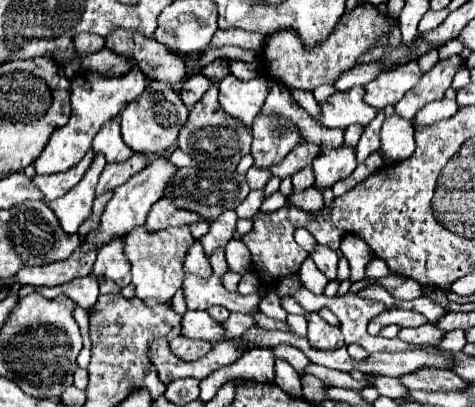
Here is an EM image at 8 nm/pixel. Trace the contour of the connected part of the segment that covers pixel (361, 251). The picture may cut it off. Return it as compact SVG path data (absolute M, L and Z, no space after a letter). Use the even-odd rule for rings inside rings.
M348 234L340 242L340 252L350 262L350 280L356 282L356 280L364 278L366 264L372 260L372 250L368 248L368 244L360 236Z

